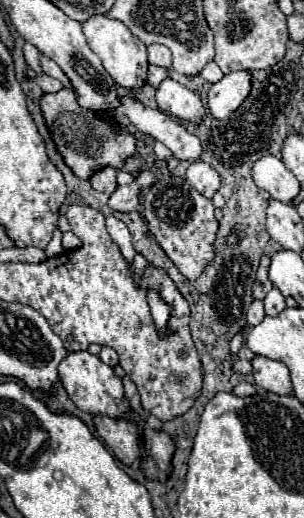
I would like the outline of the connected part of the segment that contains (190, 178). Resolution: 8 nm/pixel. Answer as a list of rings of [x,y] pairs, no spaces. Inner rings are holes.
[[[195,160],[195,162],[189,164],[185,178],[187,178],[187,182],[189,182],[197,192],[205,194],[207,198],[211,198],[211,196],[219,190],[219,184],[221,184],[217,170],[215,170],[211,164],[201,162],[201,160]]]

